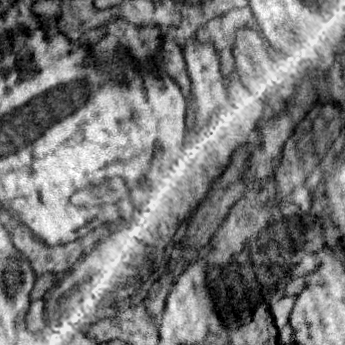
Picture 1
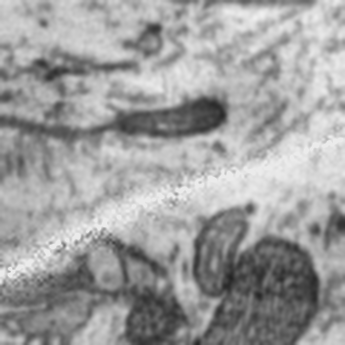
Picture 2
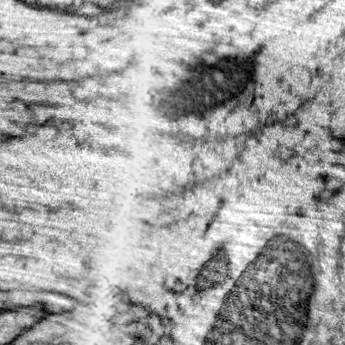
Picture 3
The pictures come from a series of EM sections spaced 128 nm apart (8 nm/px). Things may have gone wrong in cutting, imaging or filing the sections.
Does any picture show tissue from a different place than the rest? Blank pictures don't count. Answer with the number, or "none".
none

